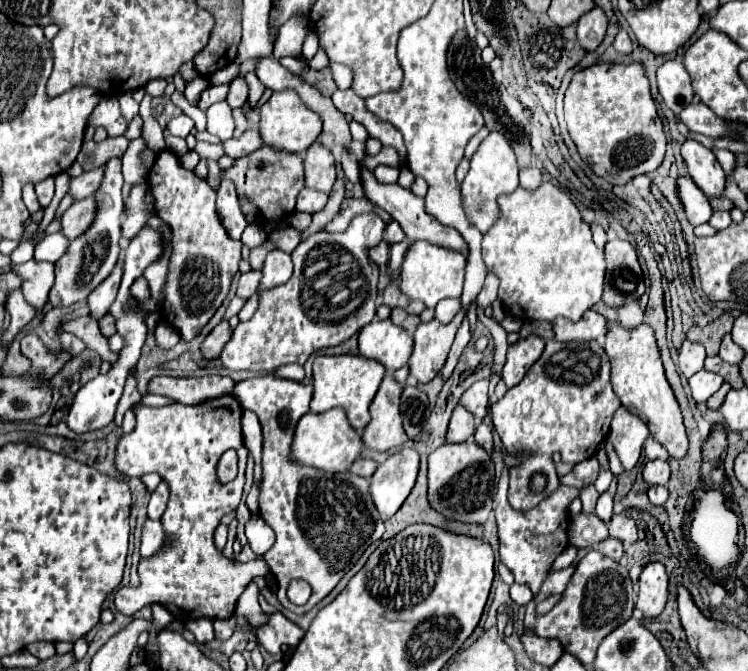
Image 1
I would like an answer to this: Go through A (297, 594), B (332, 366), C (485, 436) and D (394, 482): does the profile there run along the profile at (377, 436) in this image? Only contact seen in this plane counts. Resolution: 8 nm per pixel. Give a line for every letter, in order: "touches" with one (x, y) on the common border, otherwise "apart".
A: apart
B: touches (371, 402)
C: apart
D: touches (397, 447)

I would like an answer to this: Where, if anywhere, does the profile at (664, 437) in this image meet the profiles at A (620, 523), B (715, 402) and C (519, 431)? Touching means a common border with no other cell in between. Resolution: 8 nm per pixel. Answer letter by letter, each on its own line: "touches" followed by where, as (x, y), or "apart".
A: apart
B: apart
C: touches (610, 373)

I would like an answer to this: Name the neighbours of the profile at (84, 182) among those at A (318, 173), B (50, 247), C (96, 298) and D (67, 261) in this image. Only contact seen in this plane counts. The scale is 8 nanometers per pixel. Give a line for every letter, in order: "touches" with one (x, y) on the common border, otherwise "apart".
A: apart
B: apart
C: apart
D: touches (101, 180)

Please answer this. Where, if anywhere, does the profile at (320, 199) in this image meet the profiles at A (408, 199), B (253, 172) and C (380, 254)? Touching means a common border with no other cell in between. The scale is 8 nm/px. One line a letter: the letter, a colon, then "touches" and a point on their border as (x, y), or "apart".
A: apart
B: touches (296, 198)
C: apart

